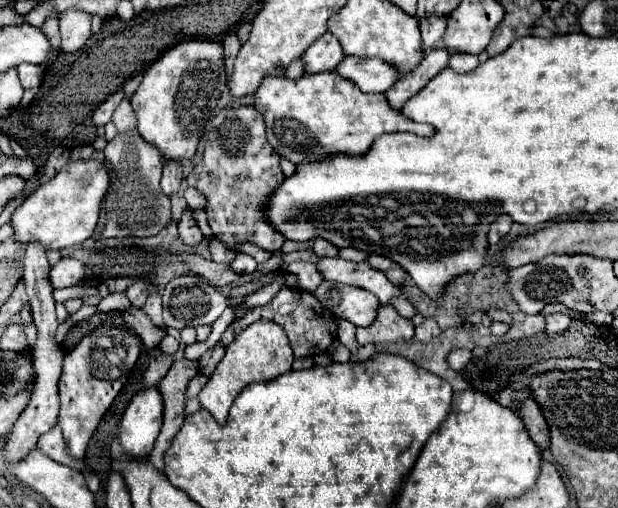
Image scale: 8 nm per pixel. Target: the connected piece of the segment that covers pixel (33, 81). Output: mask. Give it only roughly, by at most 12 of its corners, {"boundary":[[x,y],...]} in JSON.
{"boundary":[[29,63],[19,65],[23,89],[39,87],[43,69]]}

